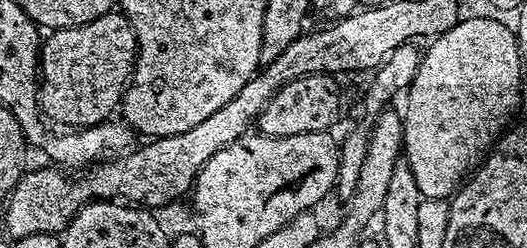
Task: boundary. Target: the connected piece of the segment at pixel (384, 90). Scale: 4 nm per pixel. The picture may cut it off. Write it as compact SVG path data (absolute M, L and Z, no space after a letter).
M407 44L393 50L389 56L382 61L381 66L373 71L370 83L366 86L366 95L362 98L362 114L366 118L362 118L350 131L346 134L342 146L340 142L340 153L338 156L338 175L334 181L336 194L339 194L342 200L352 196L352 188L356 184L356 179L360 176L360 167L364 165L364 152L368 152L368 140L370 139L371 120L377 114L387 109L387 106L394 98L394 93L405 91L410 85L410 81L414 79L418 71L418 65L422 63L422 54L417 50L417 45Z

